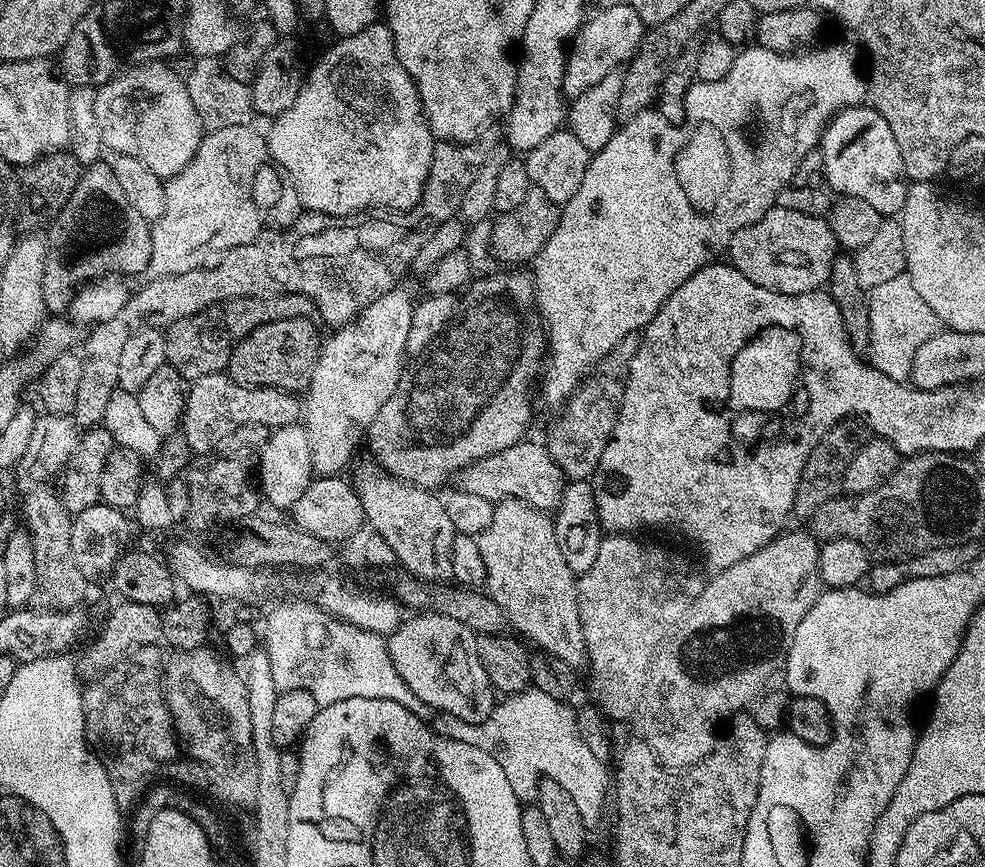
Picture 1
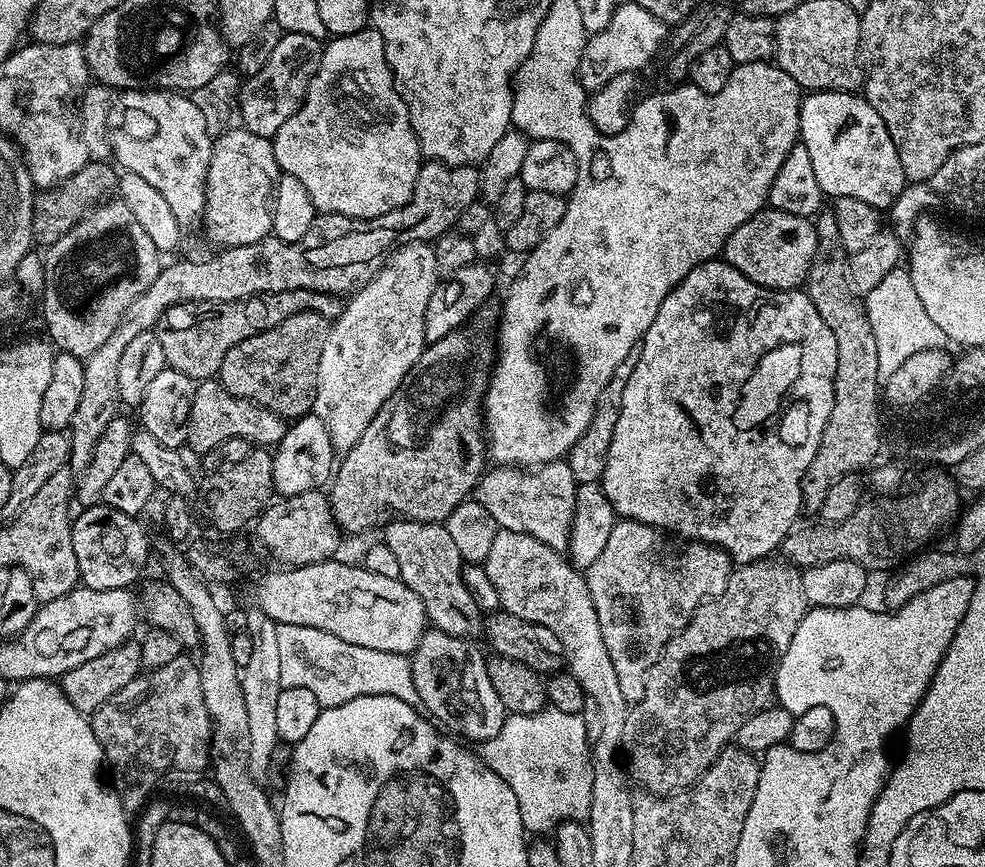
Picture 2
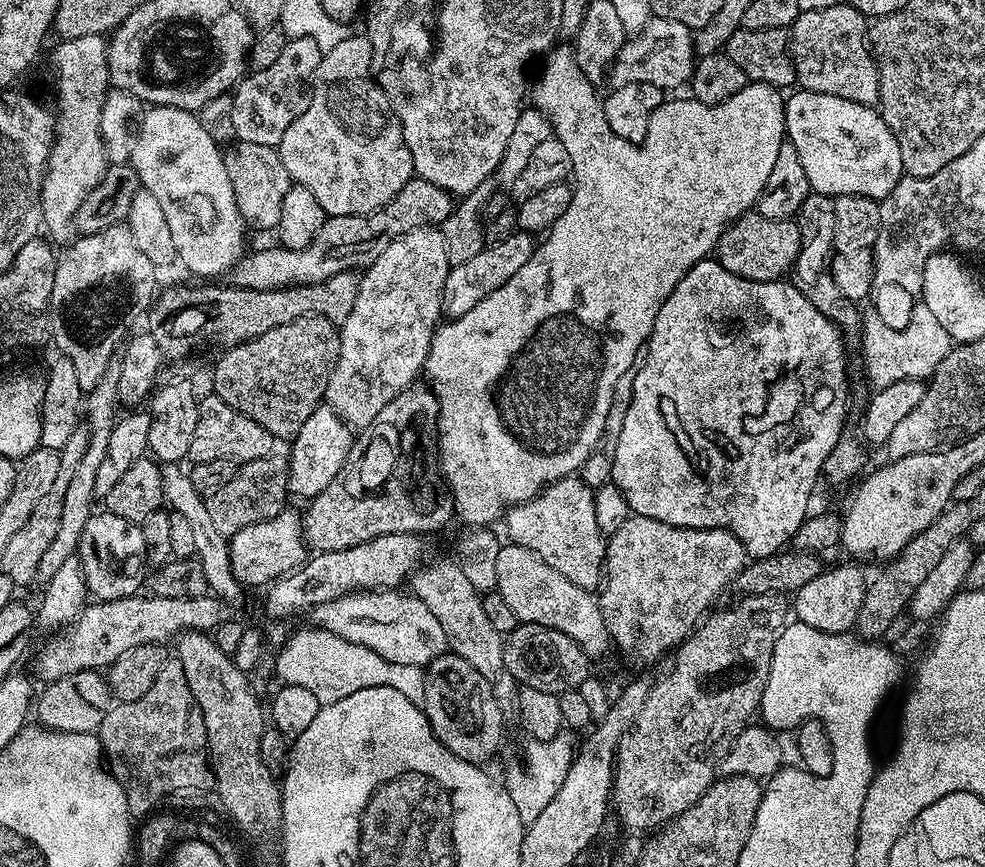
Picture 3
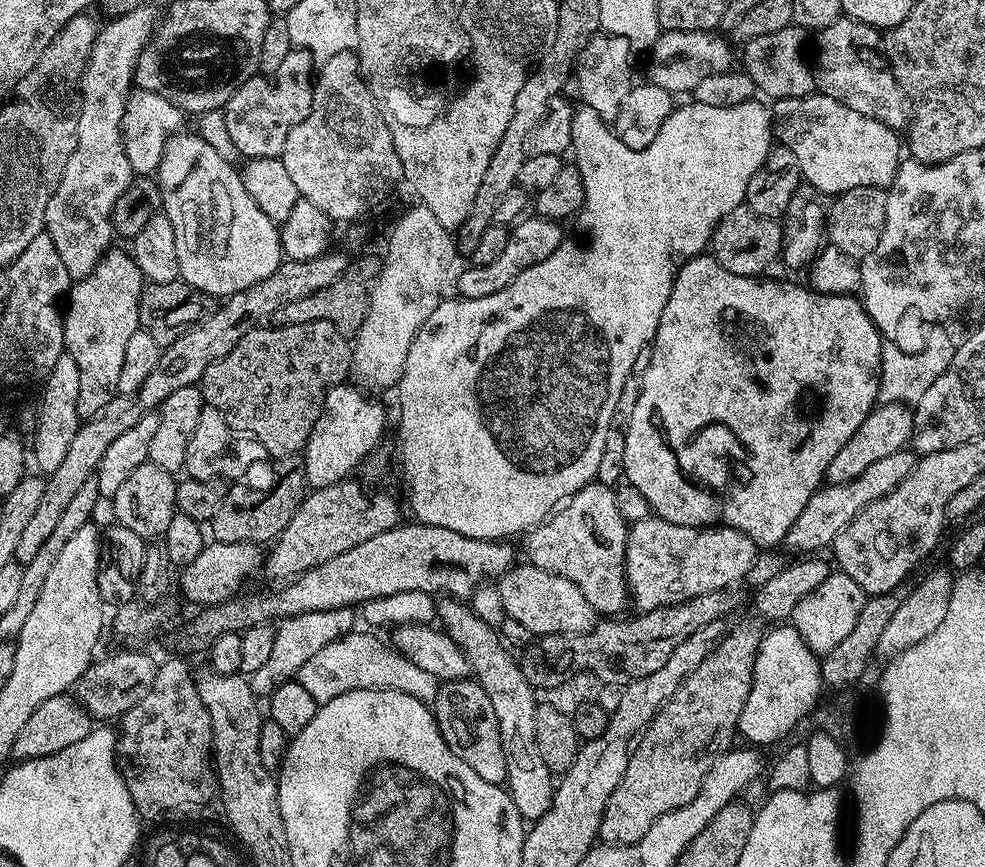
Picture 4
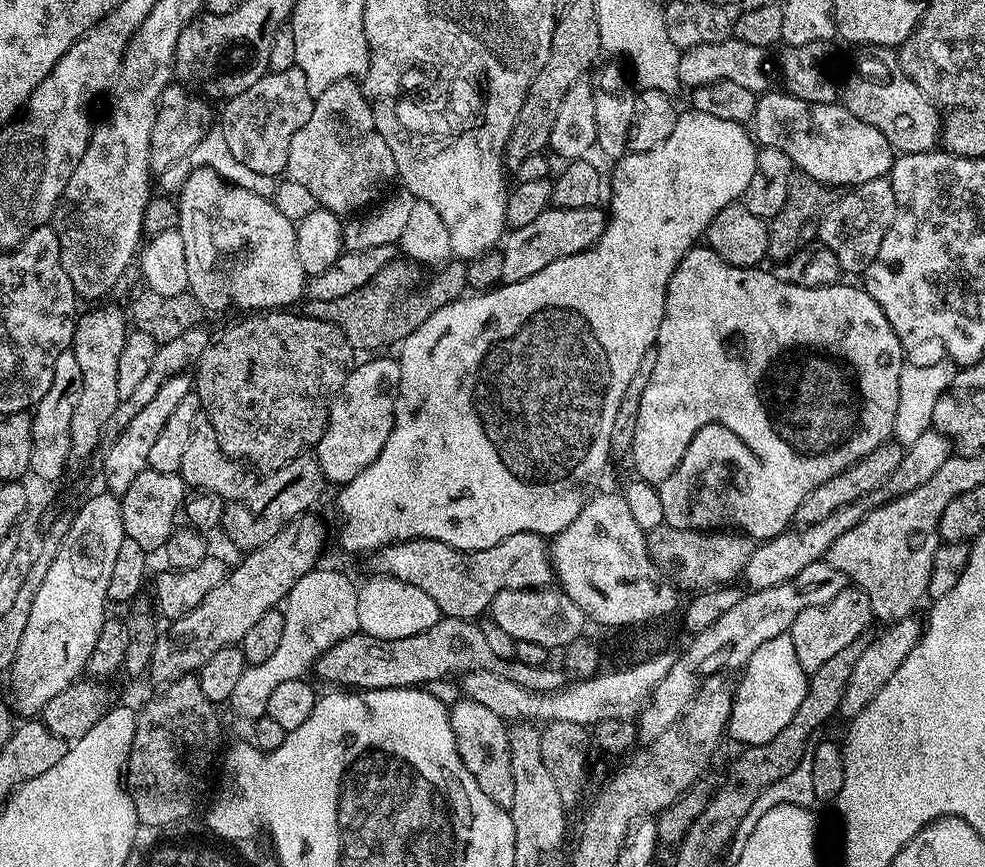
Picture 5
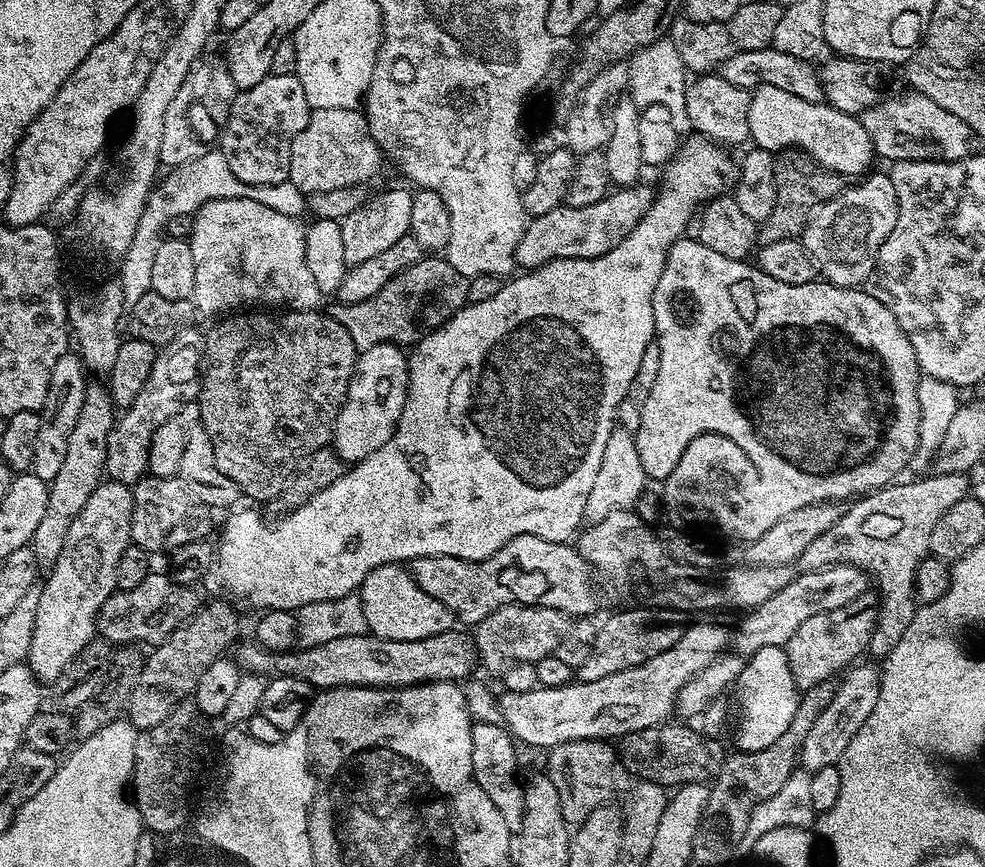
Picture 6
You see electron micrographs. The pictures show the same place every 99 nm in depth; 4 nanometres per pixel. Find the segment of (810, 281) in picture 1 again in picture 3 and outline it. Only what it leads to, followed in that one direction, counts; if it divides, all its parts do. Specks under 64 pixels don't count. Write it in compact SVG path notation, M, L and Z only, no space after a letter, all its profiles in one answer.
M751 211L734 221L716 244L715 259L730 274L747 280L778 280L791 273L792 263L798 258L800 235L795 219L775 220L762 218L758 211Z

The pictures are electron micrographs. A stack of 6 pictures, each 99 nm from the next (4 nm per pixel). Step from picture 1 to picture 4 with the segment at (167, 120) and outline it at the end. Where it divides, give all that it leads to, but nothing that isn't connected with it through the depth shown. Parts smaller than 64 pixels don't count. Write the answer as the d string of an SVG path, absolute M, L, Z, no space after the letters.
M177 134L169 140L160 159L160 167L154 173L154 179L160 185L160 202L163 215L168 216L170 226L174 226L174 246L178 250L178 266L180 267L179 279L183 280L185 284L189 284L191 288L197 288L199 292L205 292L207 296L227 298L238 294L238 290L246 290L246 286L254 286L254 282L262 282L266 278L270 278L270 274L274 274L274 270L278 270L278 266L285 259L283 246L280 244L280 228L269 216L262 214L258 202L254 202L254 198L250 198L250 194L244 185L244 177L233 161L222 158L222 154L218 154L218 150L214 150L214 146L210 146L210 142L203 140L200 135L184 135Z

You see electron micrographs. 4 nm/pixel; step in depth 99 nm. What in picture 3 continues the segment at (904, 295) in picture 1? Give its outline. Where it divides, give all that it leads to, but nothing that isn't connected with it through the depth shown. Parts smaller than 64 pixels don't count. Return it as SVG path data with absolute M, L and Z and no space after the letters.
M923 302L912 309L910 320L904 328L891 328L878 318L874 310L868 310L862 316L862 349L864 348L864 368L868 371L868 380L873 389L890 386L890 382L903 380L927 381L932 371L951 354L954 341L950 334L938 323L938 318L930 314Z

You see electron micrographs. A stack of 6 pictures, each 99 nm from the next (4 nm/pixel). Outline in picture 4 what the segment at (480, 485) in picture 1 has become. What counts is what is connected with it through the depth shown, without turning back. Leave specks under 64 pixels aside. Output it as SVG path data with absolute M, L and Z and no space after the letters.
M593 482L569 496L548 519L531 529L524 548L531 564L574 582L596 613L612 618L630 604L624 575L629 527L618 510L615 491L607 484Z

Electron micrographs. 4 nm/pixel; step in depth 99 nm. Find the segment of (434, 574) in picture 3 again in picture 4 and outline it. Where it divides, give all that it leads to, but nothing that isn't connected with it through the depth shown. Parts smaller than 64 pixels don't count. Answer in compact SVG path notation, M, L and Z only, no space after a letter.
M441 599L438 620L443 631L466 654L472 667L472 676L482 686L482 690L486 690L490 706L494 706L494 718L498 718L498 734L502 738L502 750L506 758L506 791L514 806L518 806L520 817L525 822L534 822L546 814L554 791L554 774L546 762L542 762L542 754L538 754L538 725L534 723L537 689L526 682L526 674L522 674L519 663L511 656L513 653L506 647L499 631L482 622L482 618L478 618L478 614L474 614L463 599Z

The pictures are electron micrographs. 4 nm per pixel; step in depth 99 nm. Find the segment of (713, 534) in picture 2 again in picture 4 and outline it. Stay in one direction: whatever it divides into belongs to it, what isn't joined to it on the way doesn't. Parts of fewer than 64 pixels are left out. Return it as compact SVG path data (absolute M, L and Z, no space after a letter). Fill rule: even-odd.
M711 254L698 255L680 265L670 290L670 298L666 302L666 310L662 310L660 315L656 337L650 345L652 357L642 378L638 406L634 406L634 414L626 430L624 476L627 483L632 484L646 498L651 511L666 522L702 528L716 526L723 521L727 527L742 530L742 534L749 536L761 549L772 550L783 545L790 526L794 526L798 514L802 514L802 506L806 506L816 489L825 483L824 475L830 462L834 462L834 454L838 454L838 450L842 450L842 446L854 438L862 422L866 422L876 407L880 394L880 359L885 341L863 303L855 295L827 296L813 292L803 283L783 284L780 280L764 279L768 278L730 274L730 270L723 268ZM717 426L730 430L726 436L729 441L717 433ZM738 446L744 446L746 452L739 453Z

